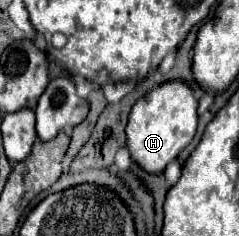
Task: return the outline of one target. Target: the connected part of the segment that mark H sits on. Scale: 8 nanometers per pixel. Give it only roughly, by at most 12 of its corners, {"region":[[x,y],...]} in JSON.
{"region":[[181,78],[131,108],[127,148],[147,172],[193,140],[199,100]]}

